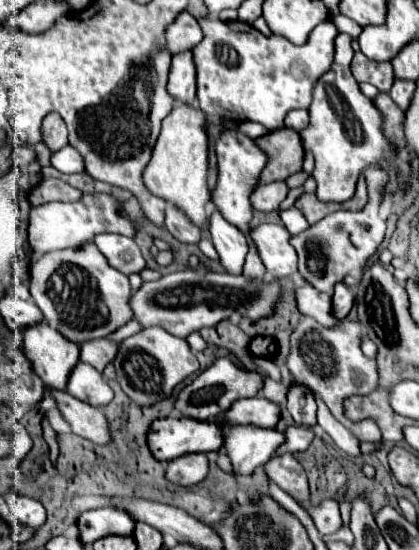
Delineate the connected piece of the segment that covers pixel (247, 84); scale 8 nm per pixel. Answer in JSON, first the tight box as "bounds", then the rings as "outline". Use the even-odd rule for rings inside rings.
{"bounds":[194,16,338,130],"outline":[[[332,16],[320,22],[306,44],[296,46],[288,38],[272,34],[264,36],[254,26],[234,20],[222,22],[218,18],[198,20],[204,40],[194,48],[198,66],[198,104],[218,122],[222,116],[238,122],[260,122],[268,130],[284,126],[284,118],[294,108],[308,108],[312,90],[318,78],[330,70],[334,60],[334,38],[338,28]]]}

